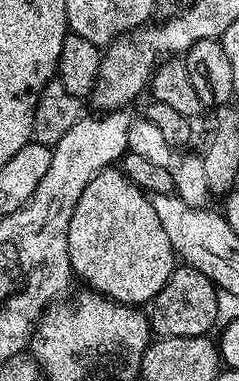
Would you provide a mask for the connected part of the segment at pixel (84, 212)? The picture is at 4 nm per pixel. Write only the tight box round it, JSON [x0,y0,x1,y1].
[68,167,178,307]

